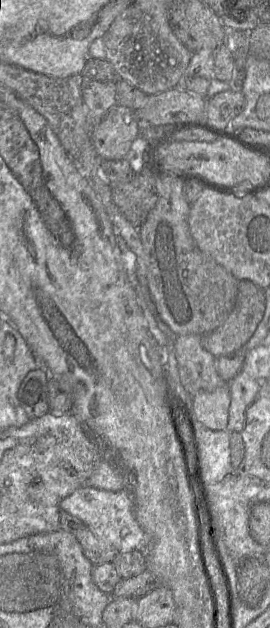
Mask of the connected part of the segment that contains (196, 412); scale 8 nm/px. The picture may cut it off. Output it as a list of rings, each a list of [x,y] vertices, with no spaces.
[[[228,383],[210,392],[197,393],[192,399],[191,424],[198,423],[211,430],[223,430],[228,424],[229,406]]]

